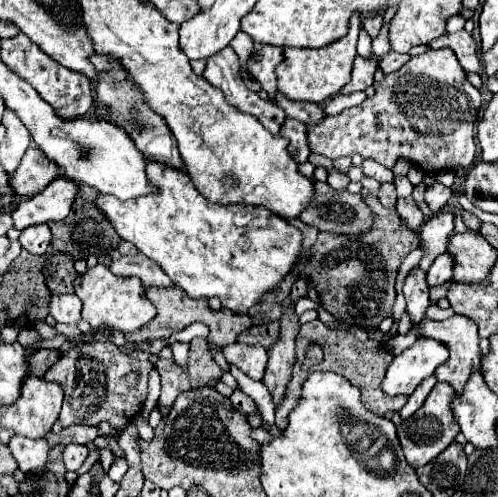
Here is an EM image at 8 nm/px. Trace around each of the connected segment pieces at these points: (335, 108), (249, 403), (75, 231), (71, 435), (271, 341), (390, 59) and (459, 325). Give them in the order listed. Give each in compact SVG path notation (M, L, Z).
M351 93L351 95L335 95L333 99L329 99L329 103L323 105L323 111L327 115L339 115L345 109L351 109L355 105L361 105L365 101L365 93Z
M235 389L229 399L231 399L231 403L235 405L235 409L239 409L239 411L245 413L245 415L253 415L253 413L257 411L255 401L253 401L249 395L245 395L241 389Z
M83 185L79 191L79 197L73 203L73 211L63 221L49 223L49 227L53 231L53 243L51 243L47 255L65 253L77 261L77 259L87 259L89 255L109 255L111 249L117 249L121 237L117 235L117 231L105 217L105 213L101 213L99 207L95 205L97 195L99 195L97 191Z
M73 425L73 427L67 427L67 429L61 429L61 433L51 433L47 435L47 441L51 445L57 445L57 443L91 443L97 439L99 429L97 427L87 427L87 425Z
M271 321L265 325L253 325L249 331L243 331L239 335L239 343L247 343L247 345L263 345L265 349L273 347L279 341L279 321Z
M391 51L391 53L383 55L379 67L383 69L383 73L393 73L393 71L401 69L409 59L411 59L411 55L403 55L403 53L395 53L395 51Z
M453 315L451 319L445 319L445 321L431 321L431 319L425 319L417 325L421 329L421 335L423 337L433 337L437 341L443 341L447 343L449 347L449 359L437 367L435 371L435 377L437 381L447 381L455 387L457 393L463 393L465 389L465 383L469 381L471 373L475 371L481 371L481 349L479 349L479 333L477 333L477 325L471 321L471 319L465 319L463 315Z

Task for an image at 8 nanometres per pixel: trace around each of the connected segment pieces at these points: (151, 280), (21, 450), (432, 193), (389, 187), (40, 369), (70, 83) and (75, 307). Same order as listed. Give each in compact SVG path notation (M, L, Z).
M143 253L121 257L121 259L113 261L109 265L109 269L115 275L139 277L145 289L147 287L173 287L173 281L169 279L169 275L165 275L165 271L161 271L161 267L157 263L153 263L149 257L145 257Z
M15 435L9 441L9 449L13 449L13 457L17 459L17 465L25 473L43 471L49 461L49 449L51 445L45 439L25 439Z
M435 183L435 185L427 187L425 203L429 205L429 209L431 209L433 213L439 213L439 211L447 205L447 201L449 201L451 197L453 197L453 191L451 191L449 187L445 187L445 185L441 185L441 183Z
M383 183L383 185L381 185L379 201L381 201L383 207L395 209L395 205L397 205L397 191L395 191L395 185L393 185L393 183Z
M37 349L37 351L33 351L33 355L29 359L31 359L29 373L35 375L35 377L43 377L45 371L59 359L59 351L53 351L53 349Z
M19 33L13 39L1 39L1 59L13 73L17 73L29 85L33 85L33 89L37 89L37 93L57 111L61 119L77 119L91 109L93 91L91 81L85 77L85 73L77 73L57 65L57 61L45 55L27 35Z
M53 295L51 315L57 323L77 325L81 321L81 299L77 295Z

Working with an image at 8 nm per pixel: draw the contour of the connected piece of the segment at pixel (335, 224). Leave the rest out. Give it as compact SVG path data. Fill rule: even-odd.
M315 181L317 199L301 221L335 235L361 235L373 227L373 211L361 195L337 191L329 183Z

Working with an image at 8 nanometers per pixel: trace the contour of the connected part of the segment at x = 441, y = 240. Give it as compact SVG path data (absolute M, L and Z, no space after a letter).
M443 213L439 217L431 217L429 221L425 221L425 225L421 227L421 247L425 247L425 257L421 259L421 271L429 271L431 263L435 261L437 255L441 255L447 247L447 235L453 231L455 227L455 213Z

